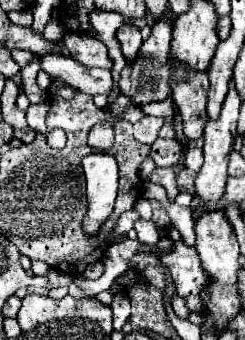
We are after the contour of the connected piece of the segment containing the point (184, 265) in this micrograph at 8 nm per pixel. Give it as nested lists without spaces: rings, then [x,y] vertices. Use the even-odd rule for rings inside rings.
[[[178,241],[174,245],[174,251],[162,255],[162,263],[168,267],[176,293],[186,301],[188,309],[192,313],[204,313],[206,307],[202,303],[200,293],[210,283],[210,277],[202,269],[196,249],[186,247],[182,241]]]

